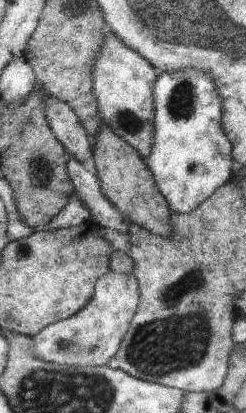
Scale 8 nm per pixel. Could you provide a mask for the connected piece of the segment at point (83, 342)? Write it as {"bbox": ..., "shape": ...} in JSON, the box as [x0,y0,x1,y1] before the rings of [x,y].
{"bbox":[33,270,140,367],"shape":[[[109,270],[96,280],[94,293],[88,303],[70,317],[47,325],[40,333],[33,338],[34,353],[46,363],[54,365],[66,365],[67,367],[90,367],[107,366],[108,361],[117,353],[126,331],[130,327],[130,321],[136,313],[140,301],[140,291],[138,291],[138,281],[133,273],[118,273]]]}

